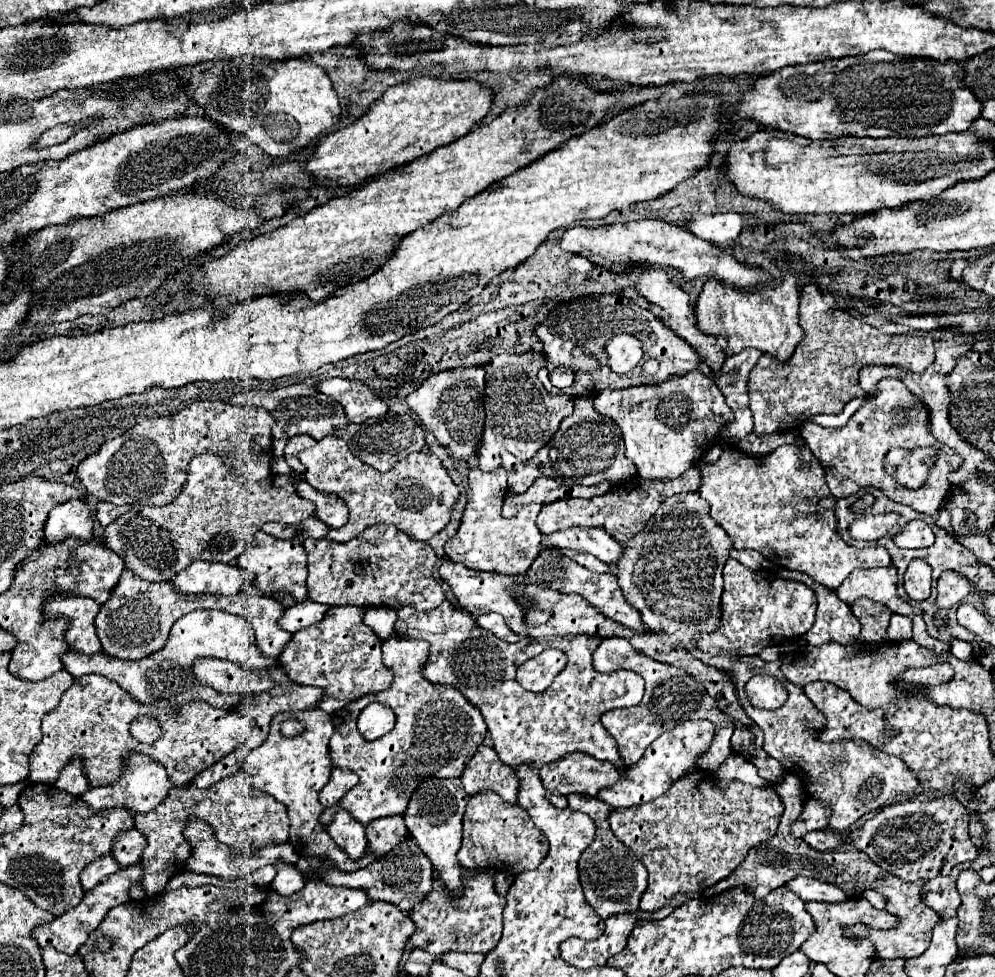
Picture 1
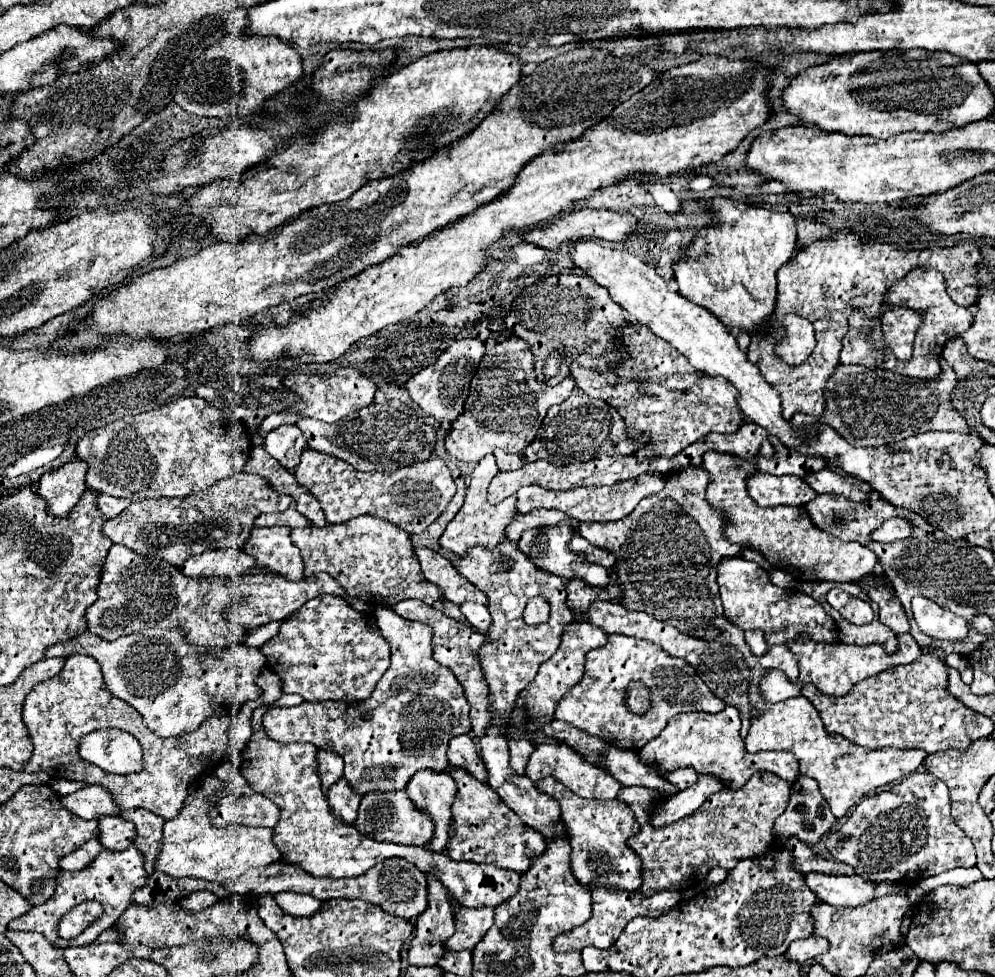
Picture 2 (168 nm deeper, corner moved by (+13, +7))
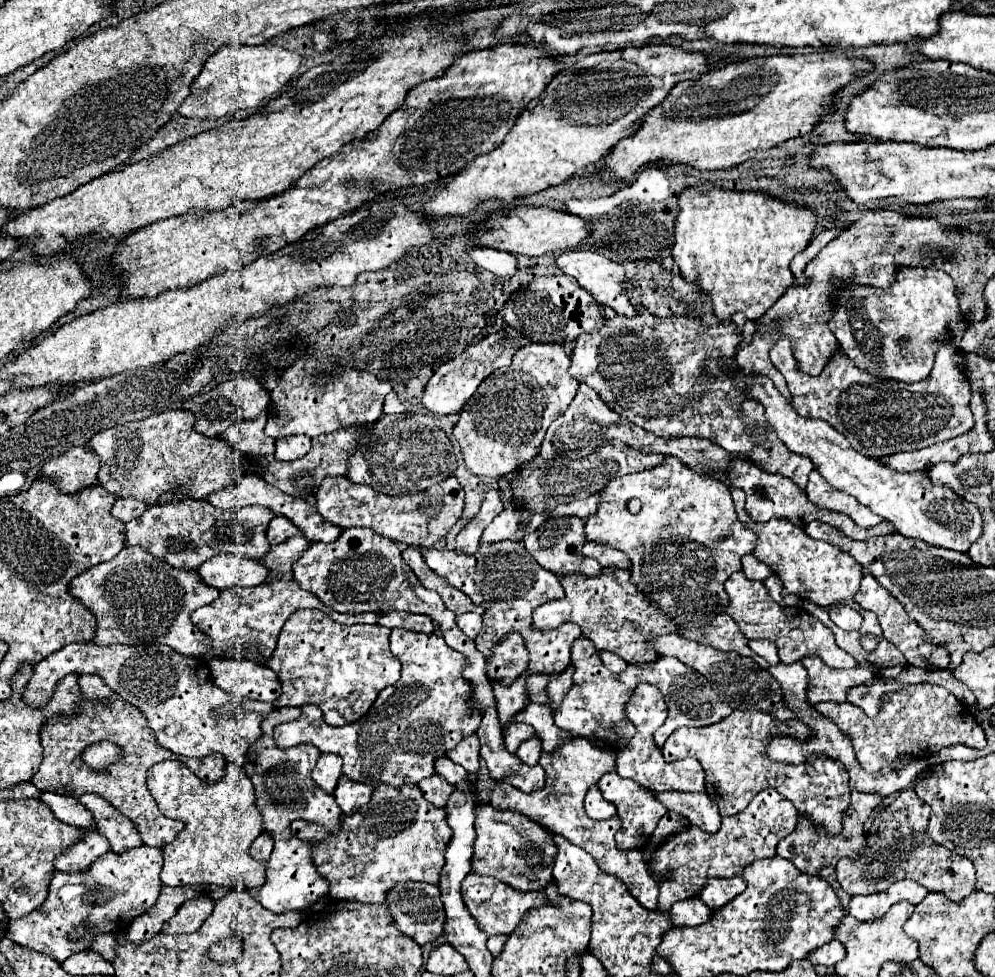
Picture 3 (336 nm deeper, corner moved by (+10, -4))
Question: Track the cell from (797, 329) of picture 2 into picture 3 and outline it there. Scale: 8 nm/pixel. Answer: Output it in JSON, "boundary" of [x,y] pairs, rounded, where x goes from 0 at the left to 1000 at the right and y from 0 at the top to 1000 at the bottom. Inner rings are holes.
{"boundary":[[[783,344],[775,354],[773,364],[777,375],[791,389],[799,420],[809,428],[823,428],[839,436],[867,467],[885,469],[902,463],[924,461],[972,444],[978,438],[974,391],[968,385],[968,360],[960,354],[944,356],[936,385],[922,393],[883,389],[859,377],[847,360],[841,360],[827,377],[825,385],[817,387],[801,377],[793,344]]]}

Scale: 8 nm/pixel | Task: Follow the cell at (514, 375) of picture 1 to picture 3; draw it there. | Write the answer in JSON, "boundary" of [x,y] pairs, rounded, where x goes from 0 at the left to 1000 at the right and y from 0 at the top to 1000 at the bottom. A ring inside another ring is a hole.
{"boundary":[[[532,352],[522,356],[514,375],[499,377],[493,385],[489,385],[489,389],[485,389],[485,393],[479,397],[477,405],[473,405],[473,409],[461,422],[461,432],[455,438],[455,446],[463,456],[467,477],[479,487],[504,489],[524,475],[536,471],[544,459],[552,434],[570,420],[580,397],[582,391],[572,383],[572,364],[568,362],[566,352]]]}

